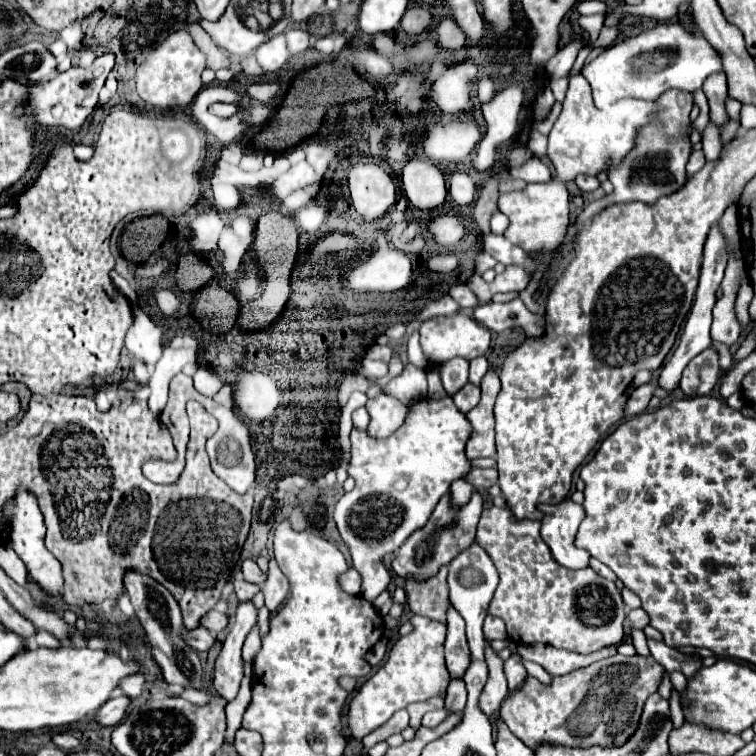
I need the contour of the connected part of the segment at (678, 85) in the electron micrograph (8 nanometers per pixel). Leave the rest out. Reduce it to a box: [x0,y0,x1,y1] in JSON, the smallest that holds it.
[582,23,722,109]

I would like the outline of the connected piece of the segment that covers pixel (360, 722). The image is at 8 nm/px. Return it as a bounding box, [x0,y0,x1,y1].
[346,615,450,739]

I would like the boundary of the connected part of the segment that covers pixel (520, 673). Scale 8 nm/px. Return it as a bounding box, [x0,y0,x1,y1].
[504,641,528,691]

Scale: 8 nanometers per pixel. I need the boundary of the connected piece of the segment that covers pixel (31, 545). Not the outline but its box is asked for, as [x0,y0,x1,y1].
[6,491,64,597]

